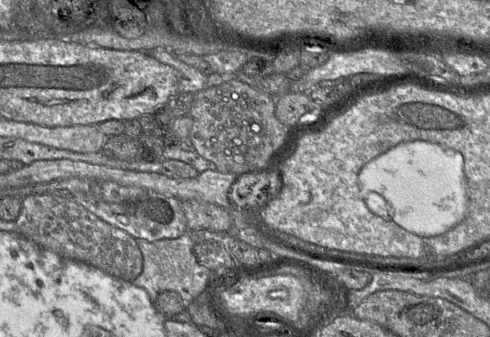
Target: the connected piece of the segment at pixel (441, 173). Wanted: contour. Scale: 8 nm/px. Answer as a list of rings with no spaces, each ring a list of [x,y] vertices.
[[[400,143],[367,162],[359,171],[358,181],[363,193],[376,192],[387,201],[392,221],[421,237],[440,235],[467,215],[464,157],[436,143]]]

